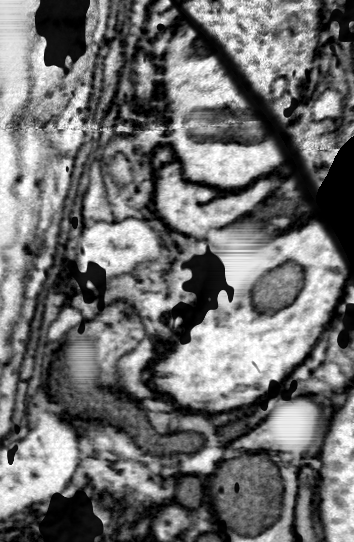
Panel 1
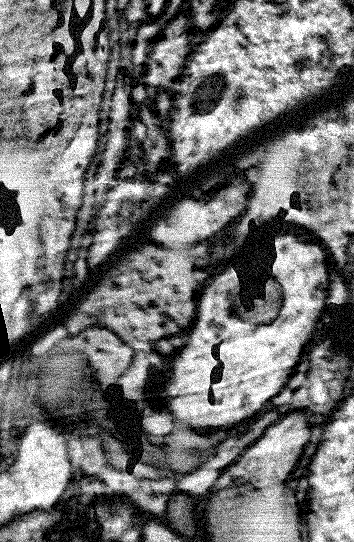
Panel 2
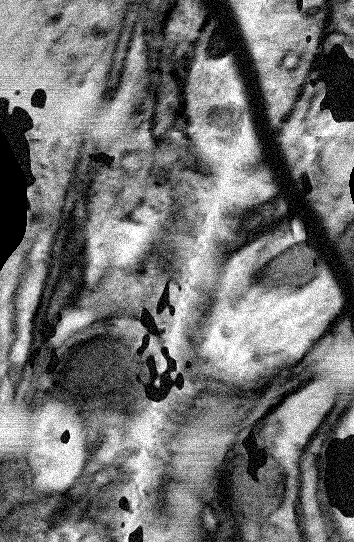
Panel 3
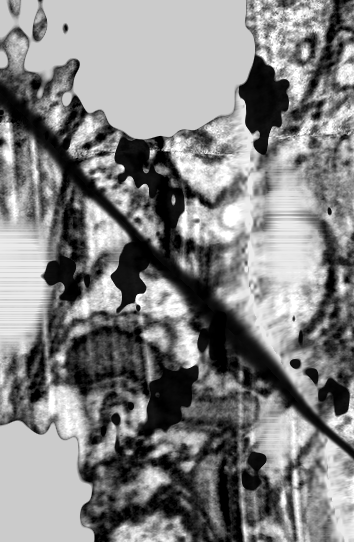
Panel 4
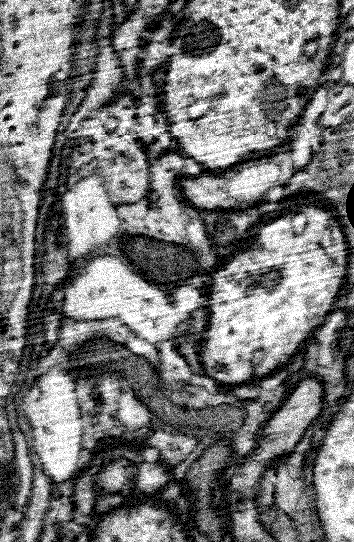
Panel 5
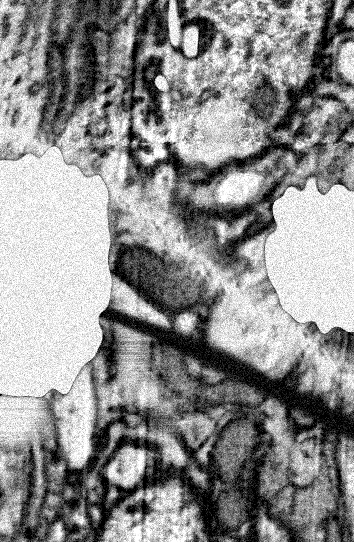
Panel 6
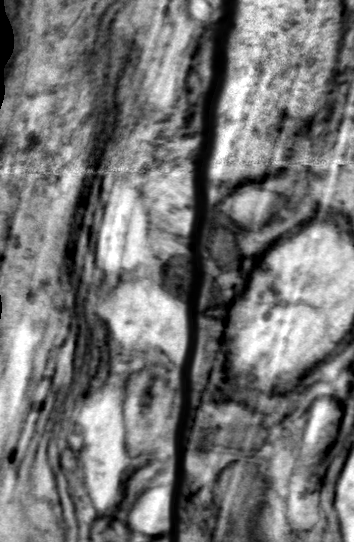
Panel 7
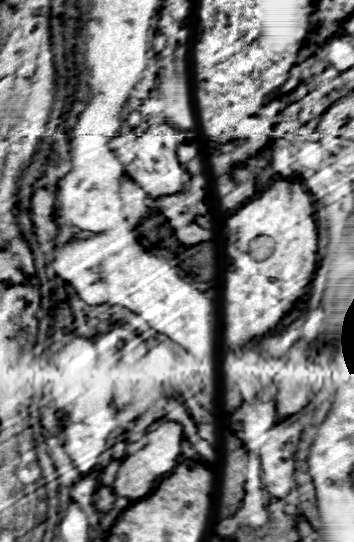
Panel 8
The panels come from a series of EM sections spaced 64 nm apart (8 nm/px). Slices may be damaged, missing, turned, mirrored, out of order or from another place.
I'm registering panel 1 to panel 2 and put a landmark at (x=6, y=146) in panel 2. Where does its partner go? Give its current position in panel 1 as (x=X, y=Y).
(x=9, y=94)

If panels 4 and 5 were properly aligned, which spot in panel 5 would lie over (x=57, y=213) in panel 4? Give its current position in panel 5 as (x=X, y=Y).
(x=41, y=221)

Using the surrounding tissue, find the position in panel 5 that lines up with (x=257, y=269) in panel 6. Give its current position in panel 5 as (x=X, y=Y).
(x=275, y=250)

